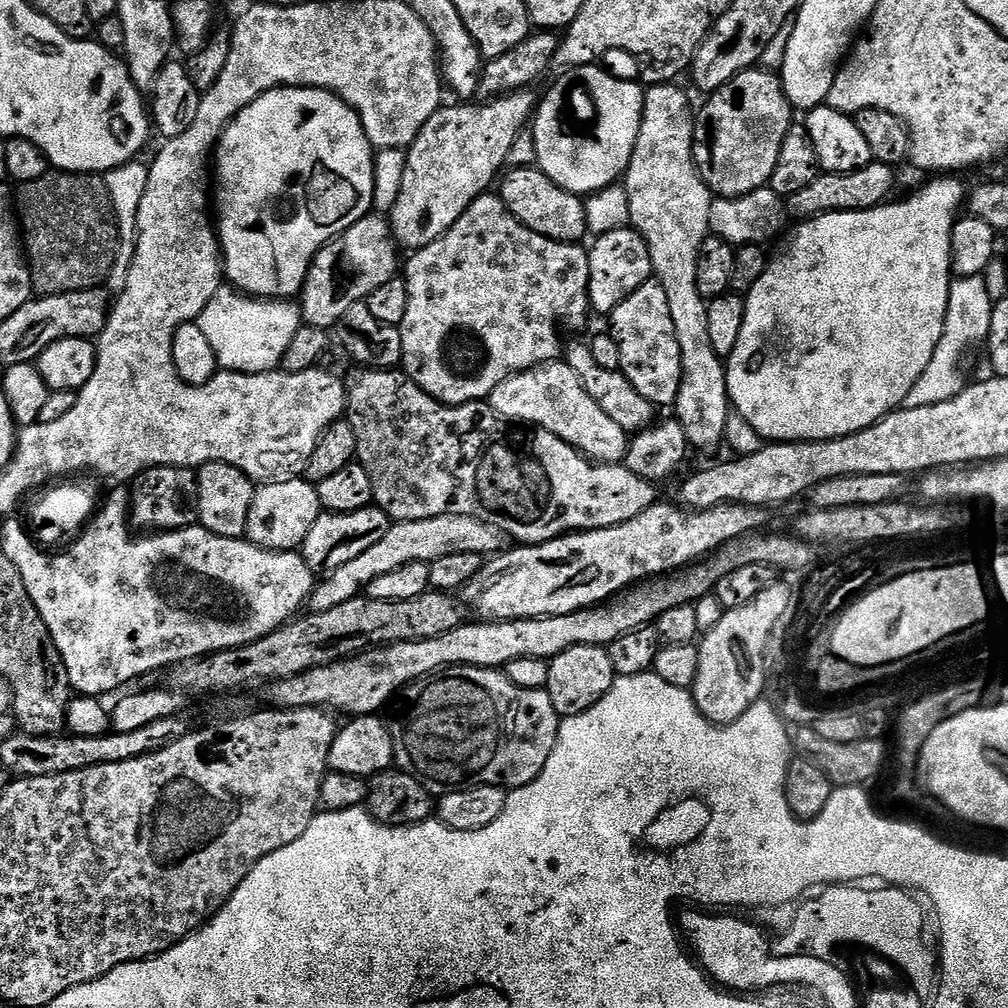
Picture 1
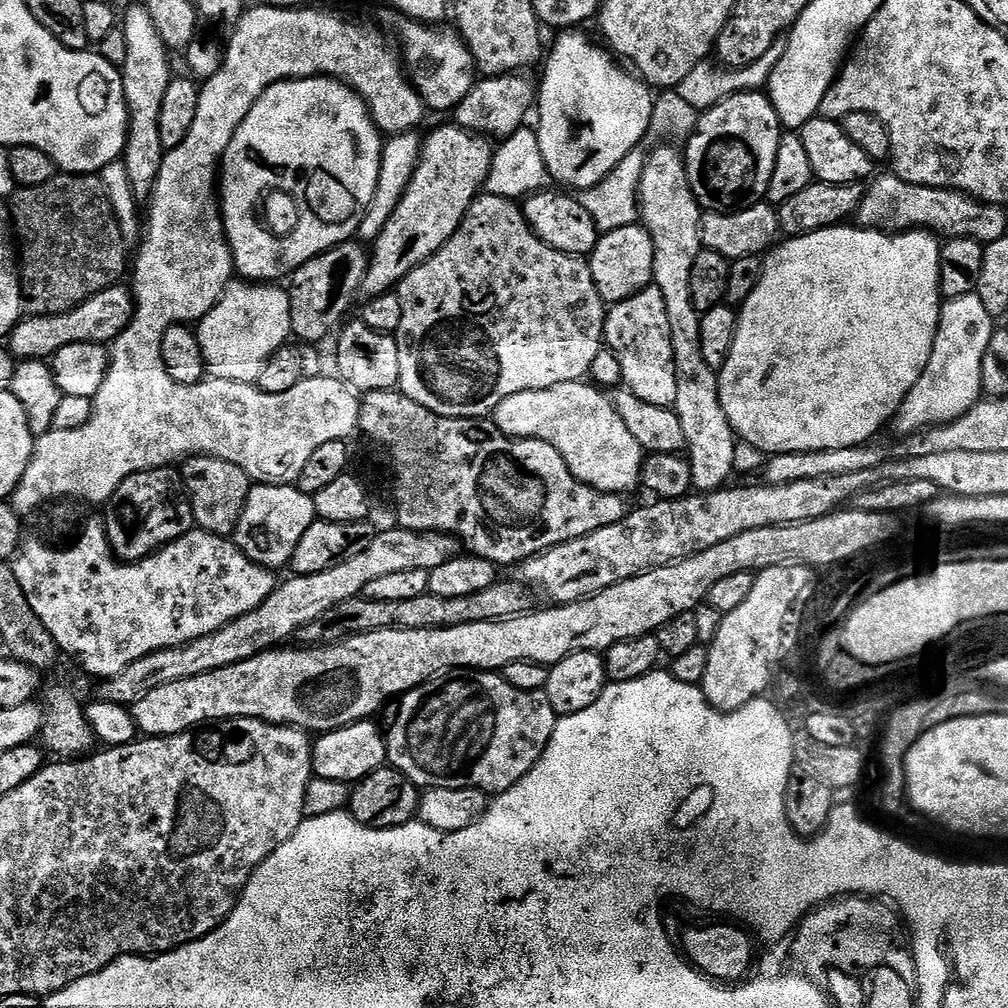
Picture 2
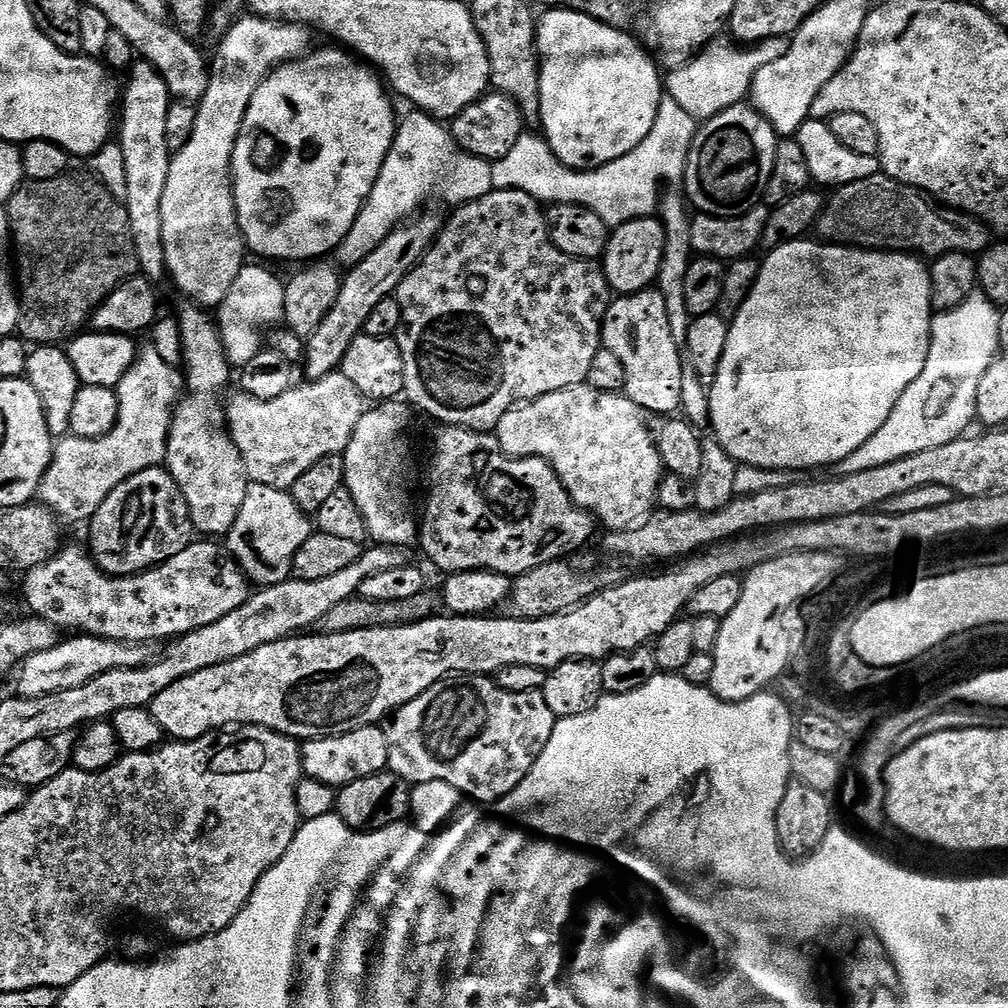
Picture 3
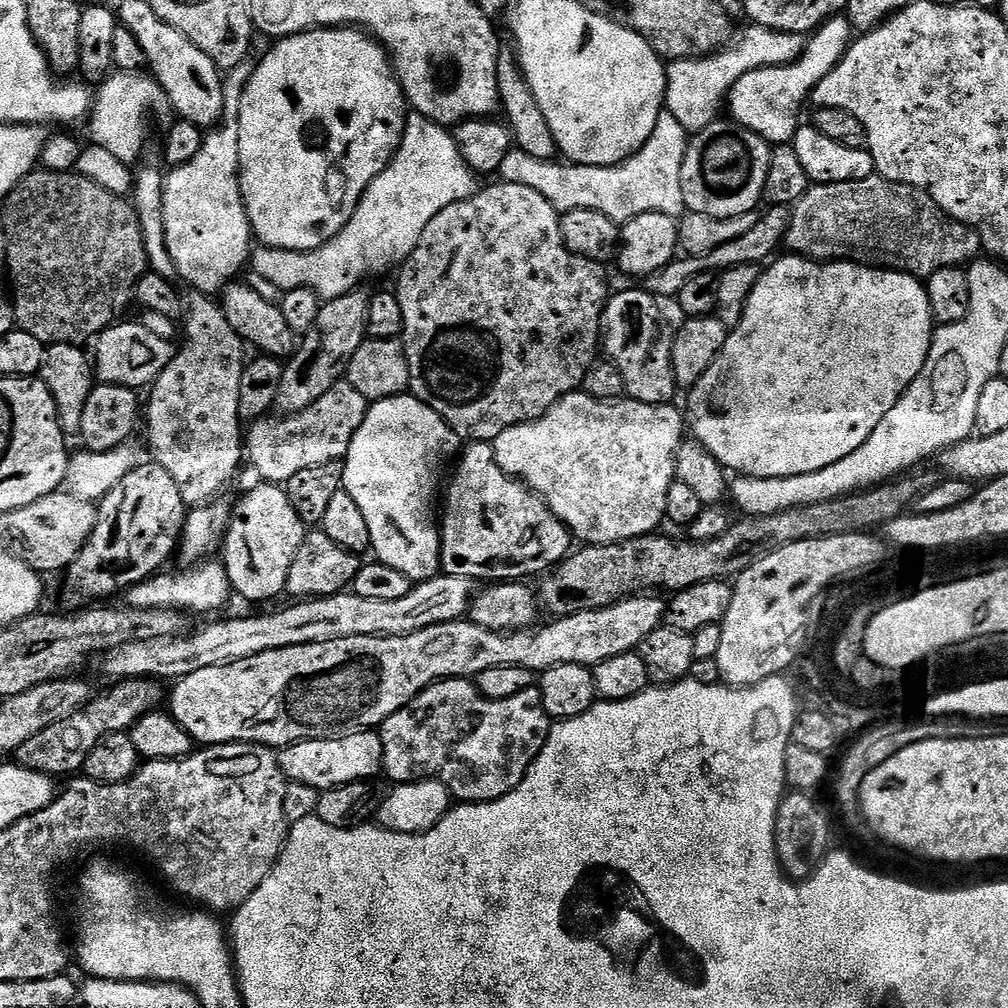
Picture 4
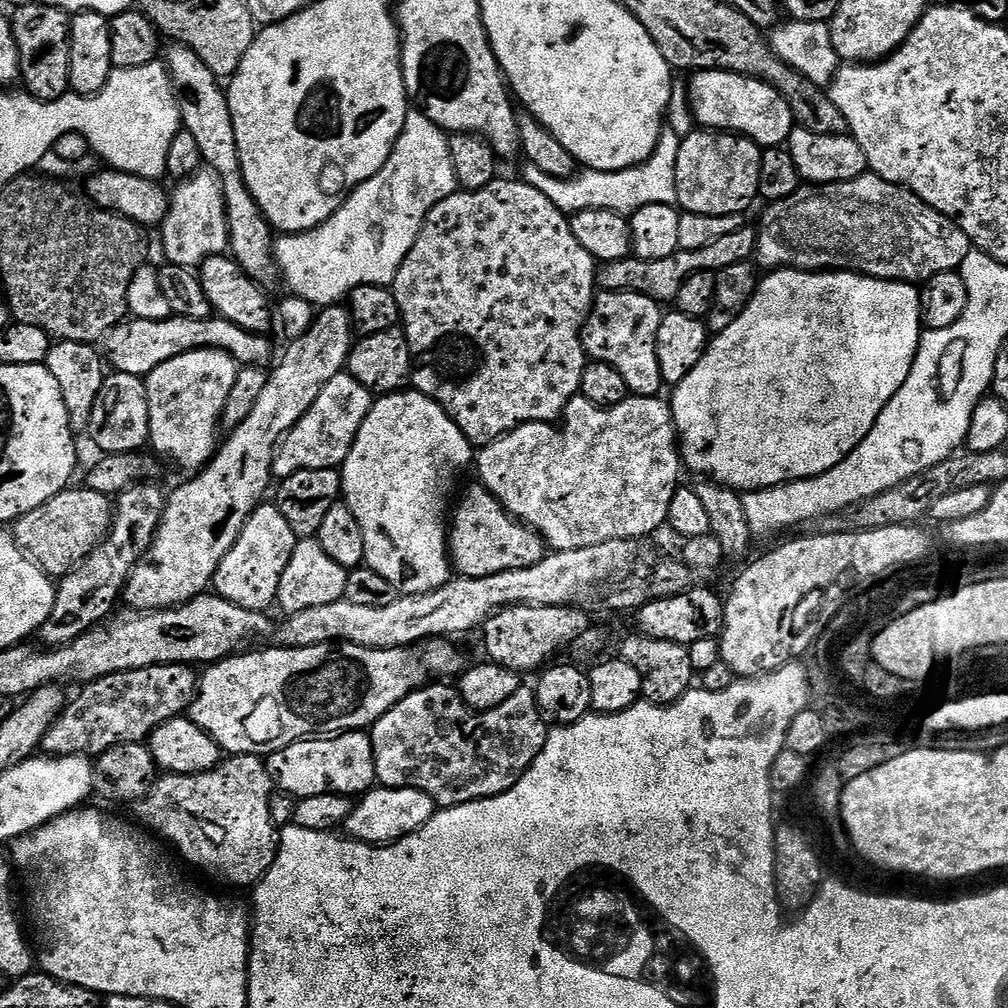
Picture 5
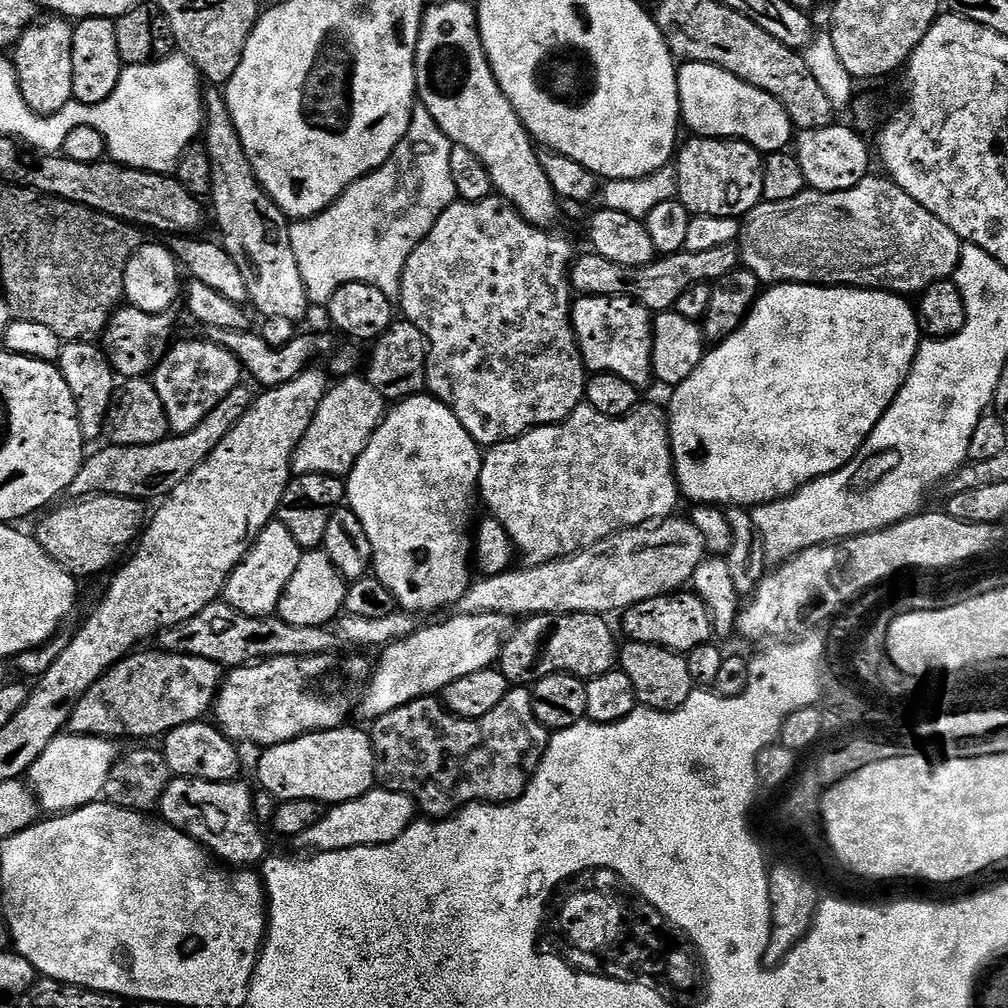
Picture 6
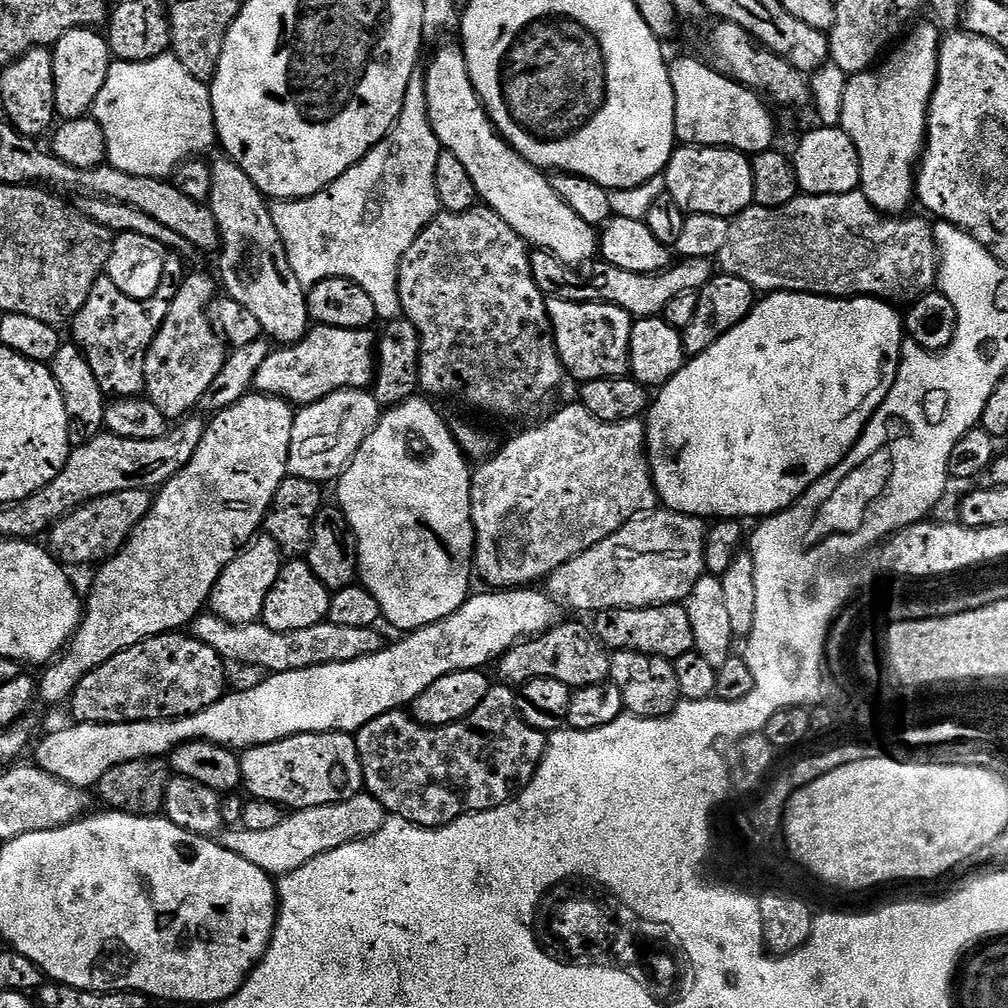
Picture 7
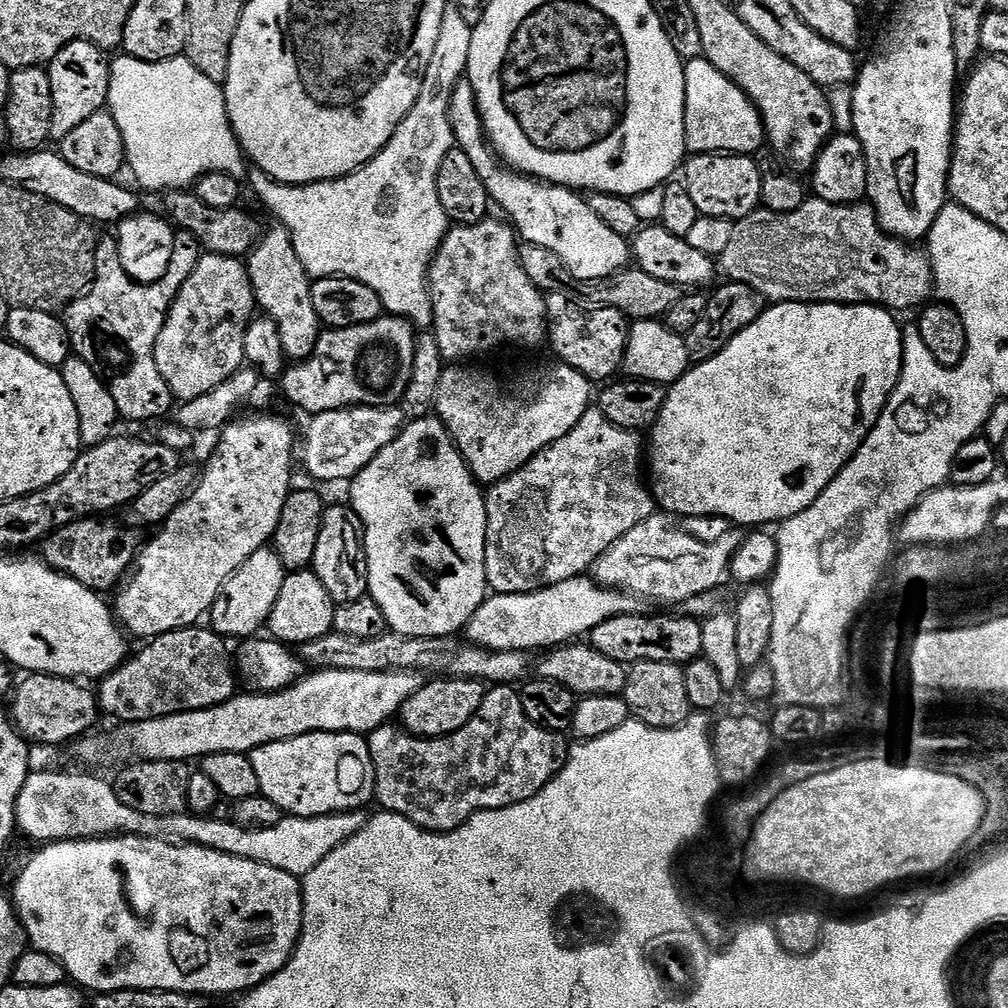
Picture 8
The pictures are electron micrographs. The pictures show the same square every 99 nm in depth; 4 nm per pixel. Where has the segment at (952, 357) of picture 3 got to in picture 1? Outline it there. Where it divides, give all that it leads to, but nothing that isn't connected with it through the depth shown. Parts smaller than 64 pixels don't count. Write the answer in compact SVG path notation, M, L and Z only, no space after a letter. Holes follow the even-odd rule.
M983 276L953 279L942 338L934 350L934 358L930 358L930 366L926 366L922 378L918 378L918 382L910 390L906 401L907 407L934 406L940 402L952 400L964 391L966 379L964 380L964 372L960 367L964 364L964 355L975 344L983 345L987 341L990 334L992 306L993 302L986 292L986 282Z

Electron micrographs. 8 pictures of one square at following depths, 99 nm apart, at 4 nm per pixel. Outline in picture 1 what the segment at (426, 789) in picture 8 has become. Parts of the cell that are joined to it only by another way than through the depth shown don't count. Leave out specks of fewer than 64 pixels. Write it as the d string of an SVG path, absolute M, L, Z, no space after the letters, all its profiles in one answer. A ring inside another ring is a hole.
M463 666L446 668L429 675L423 680L415 681L407 689L407 692L408 697L404 700L404 717L397 722L396 728L394 724L394 743L392 746L394 764L399 771L410 774L416 780L424 781L425 784L433 789L455 790L458 788L477 788L478 786L498 786L505 790L521 788L530 782L534 782L538 778L538 774L542 774L542 770L556 745L562 718L554 710L554 702L550 702L550 694L542 688L538 690L522 690L518 686L514 686L514 682L506 679L503 671L495 668L465 668Z

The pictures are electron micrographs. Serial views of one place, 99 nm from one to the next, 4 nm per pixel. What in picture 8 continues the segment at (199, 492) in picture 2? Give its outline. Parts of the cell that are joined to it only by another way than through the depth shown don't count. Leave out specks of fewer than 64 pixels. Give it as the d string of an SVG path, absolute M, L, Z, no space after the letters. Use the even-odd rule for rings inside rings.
M216 252L201 255L194 274L190 274L182 290L178 290L154 346L158 374L166 378L166 386L170 386L177 401L202 398L245 367L244 343L248 326L257 312L247 263Z

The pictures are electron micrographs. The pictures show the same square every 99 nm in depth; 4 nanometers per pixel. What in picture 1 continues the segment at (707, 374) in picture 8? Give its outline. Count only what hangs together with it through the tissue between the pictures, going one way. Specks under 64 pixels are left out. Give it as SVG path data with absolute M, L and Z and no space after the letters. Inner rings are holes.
M932 178L929 180L932 181L925 188L918 189L909 200L904 200L901 204L885 202L879 208L867 208L861 212L828 212L825 216L818 216L814 220L797 223L795 225L797 236L793 238L792 245L777 260L776 257L769 259L768 268L762 274L762 278L758 278L758 282L754 282L752 289L747 292L744 301L746 318L742 322L742 334L738 334L738 346L734 346L734 350L726 357L728 398L731 400L731 407L734 409L735 415L742 417L760 435L761 441L777 444L799 444L801 440L837 440L843 436L866 430L872 424L884 419L889 412L897 411L907 401L910 390L918 382L918 378L922 378L926 366L930 366L930 358L934 358L934 350L942 338L942 330L948 313L948 299L950 298L950 290L954 279L952 275L952 228L956 225L958 219L955 212L962 208L965 203L966 188L964 192L964 184L960 181L963 179L960 178Z

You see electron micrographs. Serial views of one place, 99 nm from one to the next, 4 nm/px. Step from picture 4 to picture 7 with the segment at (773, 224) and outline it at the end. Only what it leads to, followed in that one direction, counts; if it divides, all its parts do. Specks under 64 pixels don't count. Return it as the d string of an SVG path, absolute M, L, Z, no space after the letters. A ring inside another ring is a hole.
M536 250L532 252L532 263L536 280L545 297L583 304L616 304L629 312L633 318L649 316L663 317L666 306L678 298L678 294L700 292L717 275L718 268L712 260L681 259L662 272L631 272L621 268L603 266L593 276L583 276L583 271L573 265L562 262L552 252ZM679 262L681 264L679 264Z

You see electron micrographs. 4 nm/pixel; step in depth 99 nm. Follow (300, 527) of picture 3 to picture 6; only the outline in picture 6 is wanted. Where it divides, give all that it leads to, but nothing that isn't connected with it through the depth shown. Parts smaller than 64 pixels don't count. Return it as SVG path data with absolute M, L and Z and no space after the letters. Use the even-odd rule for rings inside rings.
M279 522L267 524L253 540L240 565L229 574L228 581L224 583L223 599L243 616L273 615L301 555L302 549L298 542L294 542L294 534L290 534L286 526Z

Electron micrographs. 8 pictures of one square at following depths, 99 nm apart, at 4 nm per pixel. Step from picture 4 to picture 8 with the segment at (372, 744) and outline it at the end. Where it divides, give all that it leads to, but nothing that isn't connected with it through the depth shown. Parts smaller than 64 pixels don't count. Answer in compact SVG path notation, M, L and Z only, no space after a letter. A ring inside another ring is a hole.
M311 732L295 736L289 740L279 740L258 746L250 753L250 759L254 766L254 774L258 774L258 786L260 795L270 798L274 806L278 806L285 814L290 816L301 816L302 818L314 818L315 816L329 816L339 812L355 812L357 810L367 809L367 804L373 803L376 795L376 779L374 778L374 762L370 758L367 739L359 732Z

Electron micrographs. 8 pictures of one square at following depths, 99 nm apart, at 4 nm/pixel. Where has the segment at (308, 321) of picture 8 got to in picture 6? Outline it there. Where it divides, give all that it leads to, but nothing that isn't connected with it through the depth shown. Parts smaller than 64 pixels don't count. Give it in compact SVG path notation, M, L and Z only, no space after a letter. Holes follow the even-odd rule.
M216 90L204 92L204 127L202 143L210 154L212 167L212 195L210 203L216 211L216 224L224 231L222 243L230 258L238 262L238 270L242 270L242 278L246 278L246 290L251 307L261 312L261 317L288 318L300 322L310 309L308 291L302 282L302 274L298 274L298 264L294 262L294 252L288 237L289 221L279 206L265 194L258 178L250 166L250 158L246 158L242 138L238 138L238 130L232 124L232 115L228 109L227 99Z

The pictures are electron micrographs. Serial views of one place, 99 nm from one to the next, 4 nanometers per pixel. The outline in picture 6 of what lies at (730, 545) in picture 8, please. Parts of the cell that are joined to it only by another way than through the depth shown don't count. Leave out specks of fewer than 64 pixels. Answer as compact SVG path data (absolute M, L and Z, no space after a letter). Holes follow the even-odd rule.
M676 519L617 532L585 552L565 556L563 560L520 566L497 576L477 579L477 584L475 581L464 591L459 611L465 616L498 614L509 618L566 612L589 612L598 616L608 612L620 614L638 602L675 594L691 581L694 570L706 558L706 541L691 519Z

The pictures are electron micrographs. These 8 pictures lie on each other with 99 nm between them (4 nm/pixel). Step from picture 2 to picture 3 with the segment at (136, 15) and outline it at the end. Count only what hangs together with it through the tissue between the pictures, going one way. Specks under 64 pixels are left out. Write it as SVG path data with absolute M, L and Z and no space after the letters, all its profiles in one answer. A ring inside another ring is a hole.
M133 63L130 75L128 85L122 88L122 107L118 112L118 143L126 161L126 194L122 203L130 218L140 272L149 281L157 282L168 276L166 246L162 242L162 194L166 194L166 178L170 178L174 155L166 146L166 114L174 101L154 66Z

